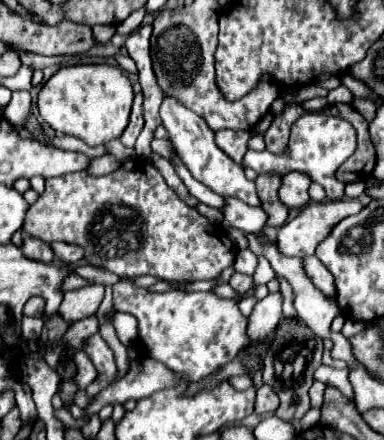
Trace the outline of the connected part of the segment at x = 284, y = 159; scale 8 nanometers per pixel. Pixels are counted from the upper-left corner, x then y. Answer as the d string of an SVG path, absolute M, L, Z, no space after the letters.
M309 112L309 114L303 114L291 126L289 144L281 154L273 154L265 150L263 152L249 150L245 154L245 166L253 168L257 174L265 174L265 170L267 174L277 174L277 176L285 176L287 172L303 172L311 178L311 182L317 182L325 188L329 200L339 200L345 196L343 194L345 184L341 184L335 178L335 172L355 152L355 146L357 146L355 128L347 120L319 114L319 112Z

